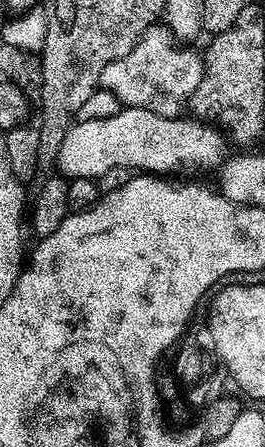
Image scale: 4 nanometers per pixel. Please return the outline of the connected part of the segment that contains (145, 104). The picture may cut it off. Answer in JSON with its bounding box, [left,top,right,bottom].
[99,24,204,117]

